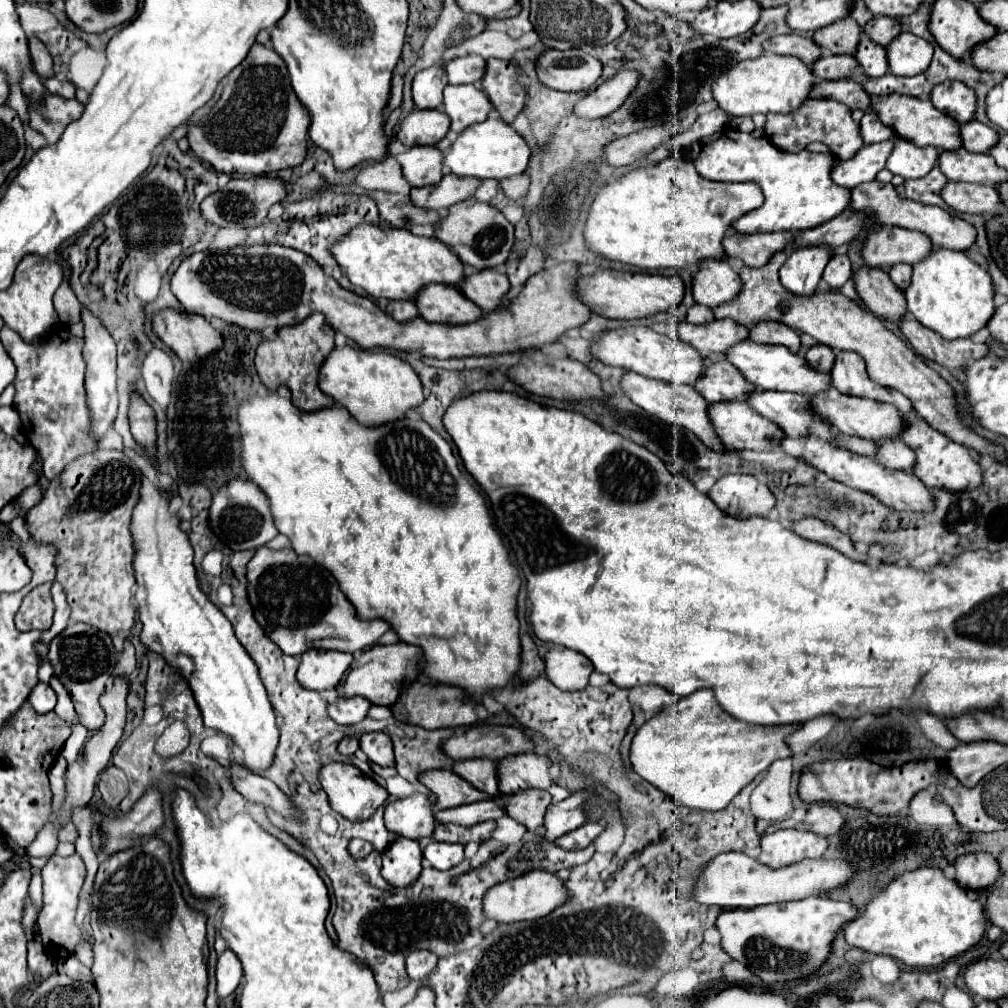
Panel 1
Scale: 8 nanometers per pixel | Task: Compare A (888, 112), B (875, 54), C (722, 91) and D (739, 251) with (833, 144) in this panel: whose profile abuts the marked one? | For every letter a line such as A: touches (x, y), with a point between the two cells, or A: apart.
A: apart
B: apart
C: touches (789, 111)
D: apart

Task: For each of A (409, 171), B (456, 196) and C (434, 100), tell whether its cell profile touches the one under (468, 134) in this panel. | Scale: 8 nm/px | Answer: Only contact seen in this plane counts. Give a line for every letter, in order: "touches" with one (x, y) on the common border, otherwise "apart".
A: touches (441, 163)
B: touches (463, 175)
C: apart

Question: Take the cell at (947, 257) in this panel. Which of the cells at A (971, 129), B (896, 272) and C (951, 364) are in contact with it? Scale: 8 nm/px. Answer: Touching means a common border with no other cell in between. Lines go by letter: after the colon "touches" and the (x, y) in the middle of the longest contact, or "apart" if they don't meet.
A: apart
B: touches (909, 278)
C: touches (934, 329)

